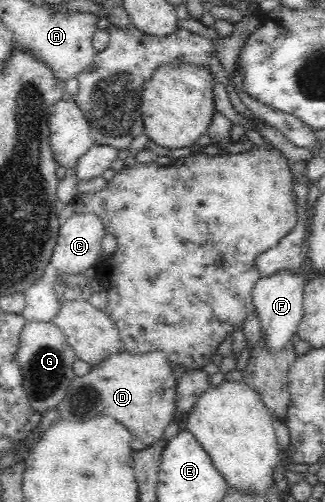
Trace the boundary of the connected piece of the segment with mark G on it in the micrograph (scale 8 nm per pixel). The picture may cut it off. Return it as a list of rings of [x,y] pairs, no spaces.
[[[27,321],[20,337],[16,360],[23,372],[23,388],[31,407],[41,414],[48,408],[56,408],[66,388],[77,378],[73,371],[77,360],[74,350],[54,323]]]

